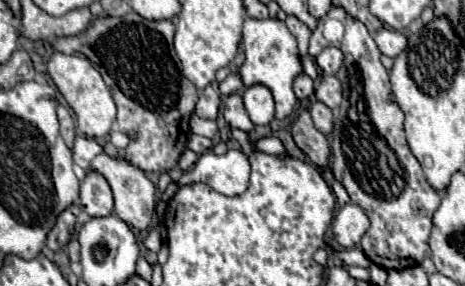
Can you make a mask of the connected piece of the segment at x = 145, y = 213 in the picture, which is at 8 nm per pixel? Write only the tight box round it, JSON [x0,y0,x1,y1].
[91,154,155,230]

